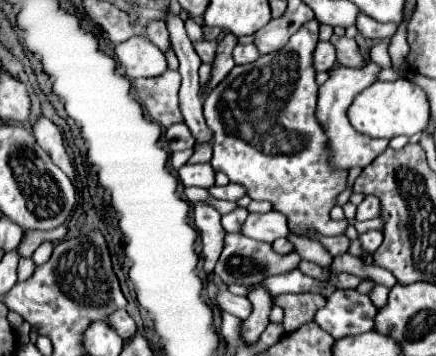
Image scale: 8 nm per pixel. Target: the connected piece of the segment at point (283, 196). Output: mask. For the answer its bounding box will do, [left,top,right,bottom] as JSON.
[203,20,347,236]

